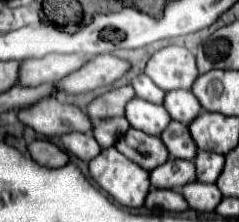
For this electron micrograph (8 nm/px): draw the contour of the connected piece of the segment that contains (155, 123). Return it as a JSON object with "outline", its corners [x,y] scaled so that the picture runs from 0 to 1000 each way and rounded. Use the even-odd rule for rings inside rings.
{"outline":[[[577,437],[544,446],[544,464],[527,473],[527,536],[561,581],[586,581],[619,608],[669,608],[711,554],[711,518],[678,473],[644,473]]]}

